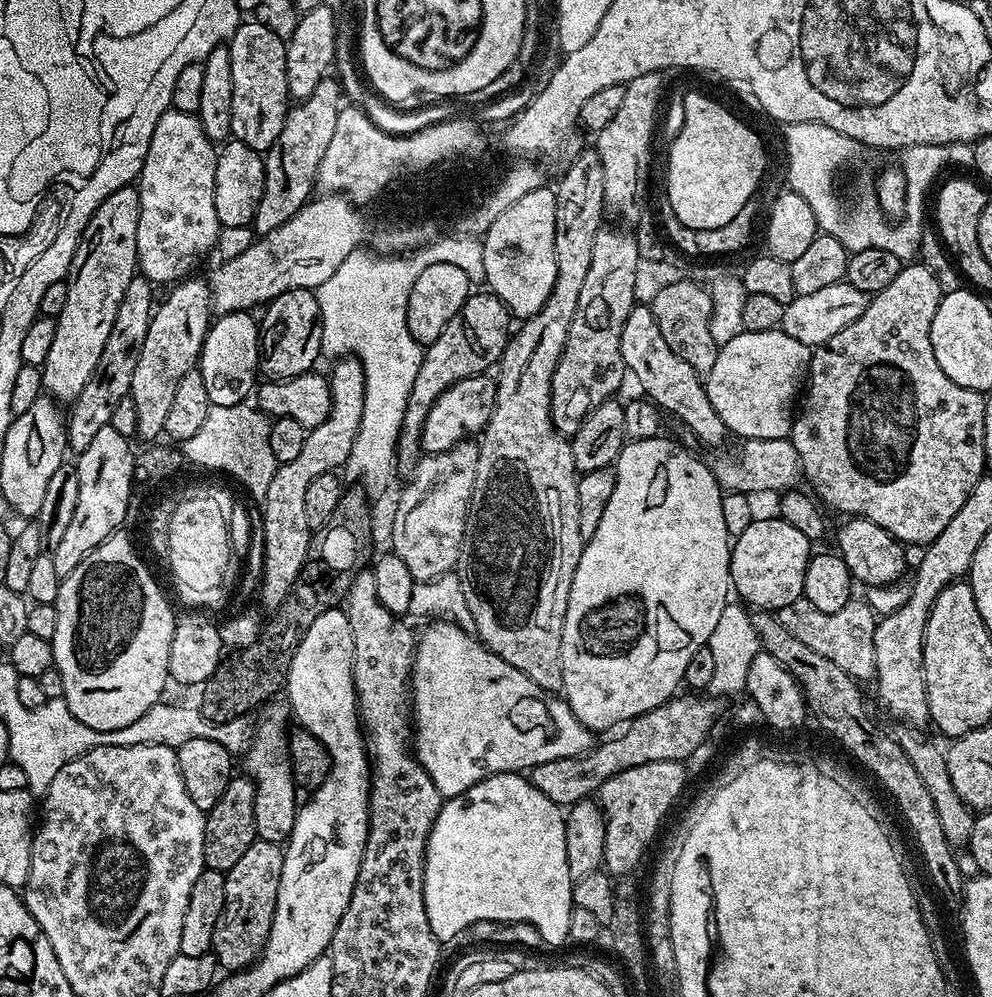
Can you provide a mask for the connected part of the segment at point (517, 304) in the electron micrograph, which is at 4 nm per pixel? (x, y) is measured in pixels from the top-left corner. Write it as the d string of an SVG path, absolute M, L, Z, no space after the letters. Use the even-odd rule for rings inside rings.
M541 186L522 194L514 206L502 210L494 222L483 232L486 278L483 283L487 291L498 297L517 321L529 320L550 298L554 290L554 282L558 278L558 261L554 258L554 210L556 209L556 194L551 187Z

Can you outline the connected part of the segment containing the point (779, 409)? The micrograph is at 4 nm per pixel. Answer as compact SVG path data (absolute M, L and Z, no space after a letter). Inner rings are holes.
M780 328L743 331L730 338L730 342L719 345L714 366L706 374L706 387L722 422L729 426L737 424L739 435L749 440L789 439L798 397L812 365L812 353L809 345L790 338Z

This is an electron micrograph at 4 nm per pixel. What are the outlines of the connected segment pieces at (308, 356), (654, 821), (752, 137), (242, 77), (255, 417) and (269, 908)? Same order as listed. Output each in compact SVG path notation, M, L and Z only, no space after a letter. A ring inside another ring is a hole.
M299 288L290 290L278 298L274 298L272 303L263 309L262 316L262 372L265 377L285 380L291 376L297 376L309 371L316 359L321 359L320 351L320 311L316 301L315 291L311 288Z
M651 760L642 766L630 766L628 770L622 770L606 782L602 782L598 793L598 803L601 812L604 814L604 825L606 826L606 838L604 839L604 862L603 867L609 873L628 872L648 852L652 839L659 837L660 823L664 815L672 808L672 803L680 796L684 788L685 765L678 760Z
M688 96L684 100L684 121L680 124L680 129L676 132L676 137L672 140L672 149L668 152L668 192L666 198L673 207L674 214L678 216L678 221L687 228L697 228L698 230L714 230L714 226L723 226L746 206L746 202L753 199L757 194L756 187L760 184L760 179L764 176L764 144L760 141L760 136L748 124L743 124L734 113L728 108L723 108L716 100L711 100L708 96Z
M255 18L242 22L236 27L236 33L227 41L230 50L230 71L234 78L234 106L232 107L232 136L241 140L254 151L264 154L268 147L278 138L282 131L282 122L286 122L290 97L286 86L286 42L274 34L274 30L266 30Z
M248 402L234 406L212 406L198 433L183 441L185 459L190 464L210 470L224 470L234 476L256 502L262 502L278 467L269 440L272 421L268 413Z
M257 838L250 850L246 850L246 854L242 854L242 858L238 858L238 862L234 862L232 869L226 873L226 902L222 902L222 914L218 914L218 926L214 926L211 951L221 969L228 968L224 970L229 973L239 972L260 959L274 922L283 861L281 845Z

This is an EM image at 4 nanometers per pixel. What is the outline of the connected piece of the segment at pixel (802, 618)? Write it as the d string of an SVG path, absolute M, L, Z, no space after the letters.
M803 598L782 606L778 613L779 620L790 633L794 634L803 645L810 646L817 654L830 658L846 674L857 682L875 681L876 663L874 662L874 630L878 619L871 605L863 599L853 599L851 604L842 606L834 614L825 614Z

